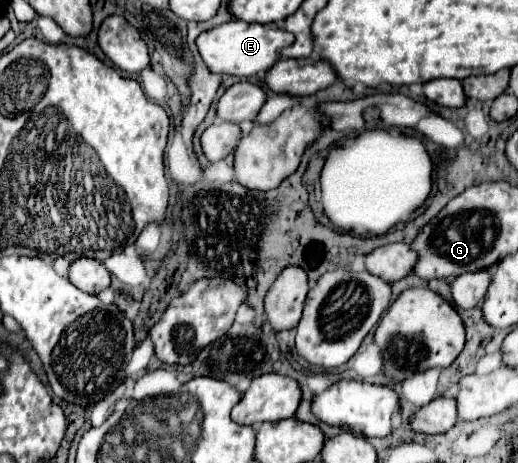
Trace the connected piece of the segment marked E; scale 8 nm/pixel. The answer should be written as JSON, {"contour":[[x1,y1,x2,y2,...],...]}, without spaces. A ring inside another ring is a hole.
{"contour":[[232,20,198,36,198,50,212,72,234,74,244,78,256,76,260,72,266,74,280,60,280,50,290,44,294,44,294,34,290,34,288,30,284,30,282,24,276,22,248,24,248,22]]}

